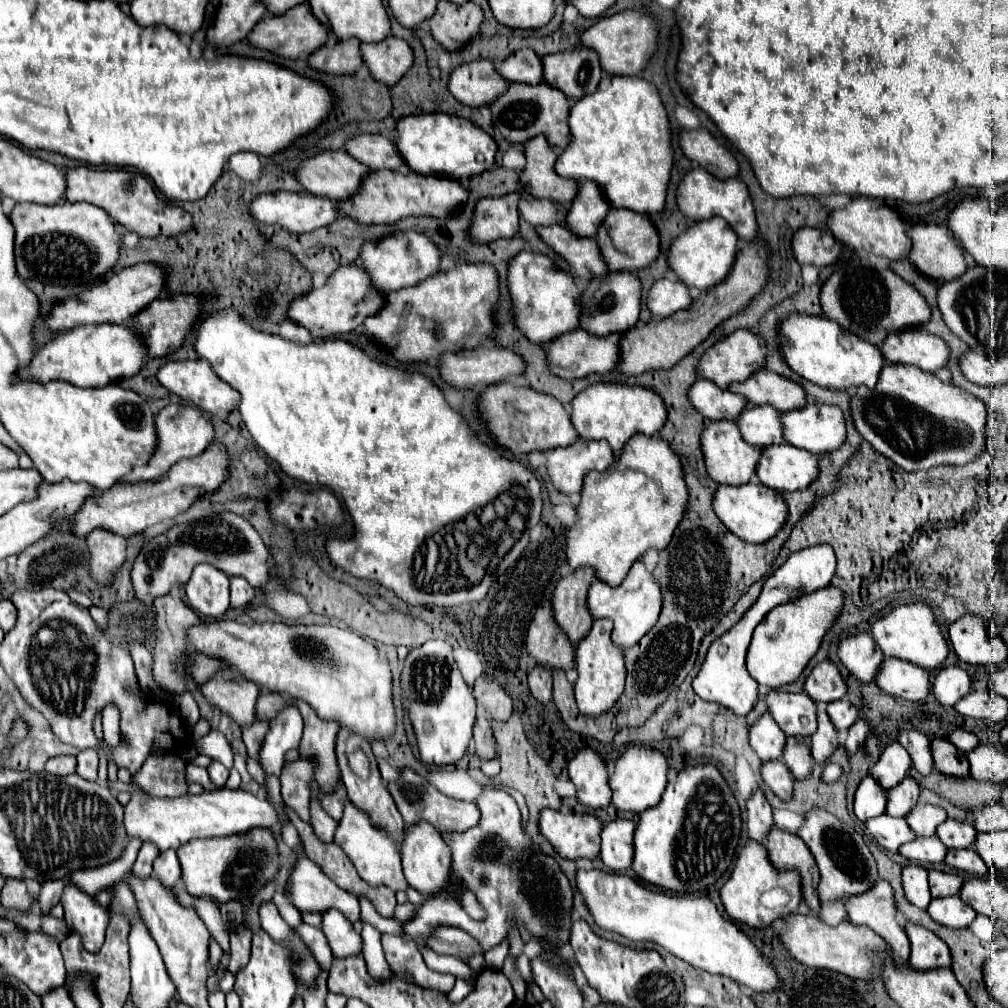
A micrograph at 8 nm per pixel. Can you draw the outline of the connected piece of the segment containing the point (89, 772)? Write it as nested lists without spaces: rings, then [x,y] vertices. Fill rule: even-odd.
[[[87,748],[77,754],[77,774],[81,778],[95,780],[97,778],[97,764],[99,764],[99,756],[97,756],[95,748]]]

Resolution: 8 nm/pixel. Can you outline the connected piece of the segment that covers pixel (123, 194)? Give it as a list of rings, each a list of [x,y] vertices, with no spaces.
[[[73,168],[67,172],[67,194],[69,202],[89,202],[101,206],[109,216],[123,224],[127,230],[137,232],[139,236],[177,236],[187,232],[193,226],[193,216],[177,206],[167,206],[159,202],[151,182],[137,172],[129,170],[91,170],[91,168]]]

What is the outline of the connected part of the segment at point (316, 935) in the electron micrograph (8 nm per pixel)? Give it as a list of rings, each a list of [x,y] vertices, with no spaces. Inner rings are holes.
[[[302,923],[301,926],[293,928],[297,935],[309,946],[315,959],[323,970],[329,971],[332,960],[335,960],[333,952],[329,950],[329,942],[325,940],[325,934],[319,928],[313,928],[309,924]]]

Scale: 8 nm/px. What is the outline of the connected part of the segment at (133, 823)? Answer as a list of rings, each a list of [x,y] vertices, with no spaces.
[[[207,790],[203,794],[185,794],[179,798],[159,798],[145,792],[133,792],[129,804],[125,806],[123,826],[127,838],[151,842],[159,850],[179,848],[193,838],[219,838],[229,834],[243,834],[257,826],[271,828],[275,836],[281,834],[281,824],[277,812],[263,798],[257,798],[245,790]]]

